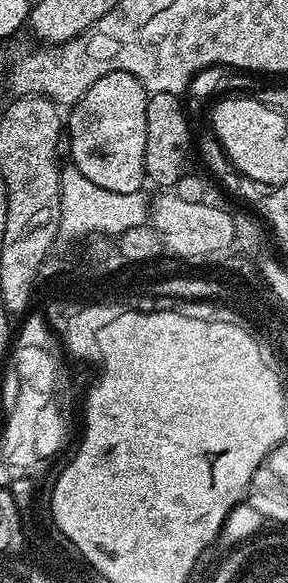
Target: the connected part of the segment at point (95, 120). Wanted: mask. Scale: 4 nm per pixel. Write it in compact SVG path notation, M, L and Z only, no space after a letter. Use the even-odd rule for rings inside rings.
M109 72L104 78L92 82L92 86L88 86L86 93L69 109L69 159L84 178L96 182L96 186L104 186L104 190L116 190L116 194L143 191L147 99L145 86L132 74Z

